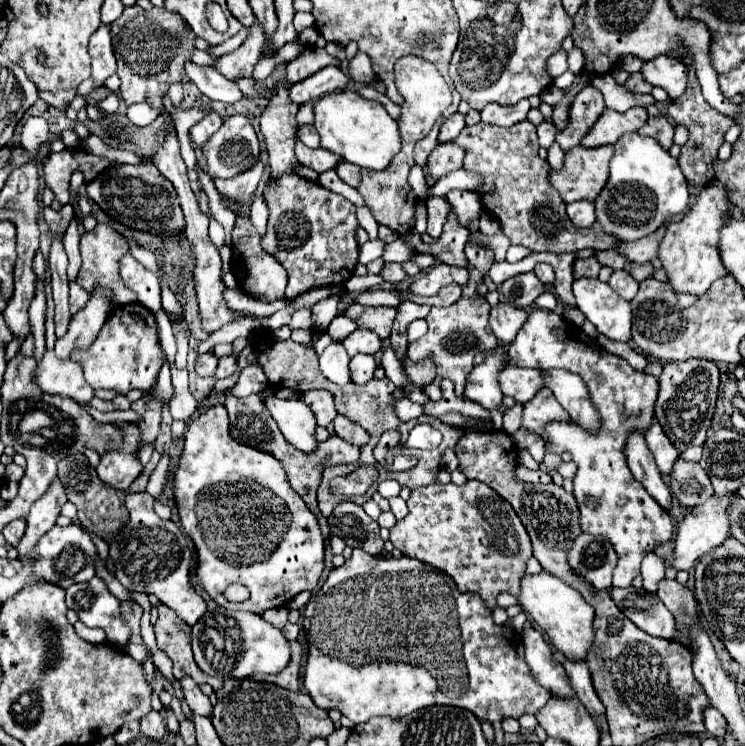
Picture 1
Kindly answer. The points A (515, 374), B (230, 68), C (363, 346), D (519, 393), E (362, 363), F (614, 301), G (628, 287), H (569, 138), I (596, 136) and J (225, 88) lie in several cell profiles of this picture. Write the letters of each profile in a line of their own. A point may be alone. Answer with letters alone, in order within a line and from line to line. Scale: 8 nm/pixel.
A D
B
C
E
F
G
H
I
J

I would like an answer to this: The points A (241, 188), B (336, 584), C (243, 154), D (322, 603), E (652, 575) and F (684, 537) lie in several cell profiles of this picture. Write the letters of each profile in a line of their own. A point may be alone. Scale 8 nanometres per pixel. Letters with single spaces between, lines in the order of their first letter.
A
B D
C
E
F

